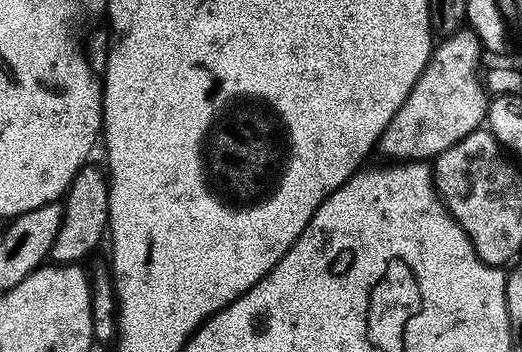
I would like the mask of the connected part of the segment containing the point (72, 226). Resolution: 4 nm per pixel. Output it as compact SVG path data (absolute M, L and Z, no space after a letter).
M87 163L82 166L81 171L72 179L70 188L64 194L64 204L62 205L62 226L60 231L56 231L56 243L52 243L52 251L49 260L60 265L72 265L85 262L85 257L97 247L103 244L108 233L110 223L110 187L108 177L94 166L94 163Z

